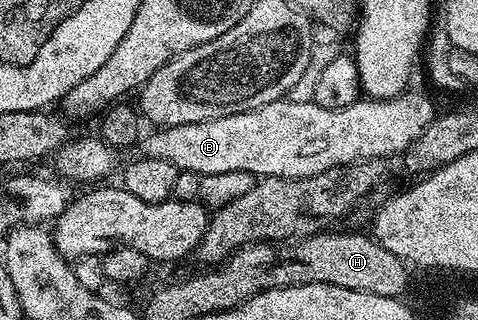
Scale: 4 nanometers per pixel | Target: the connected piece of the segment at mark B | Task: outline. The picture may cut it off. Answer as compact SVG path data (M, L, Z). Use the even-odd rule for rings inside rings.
M406 90L393 99L360 98L342 109L328 109L313 101L293 102L282 98L267 102L255 110L239 114L227 114L223 118L211 118L211 122L187 122L187 126L171 126L153 130L150 136L139 140L140 158L163 158L182 172L196 172L199 176L224 174L228 171L250 171L258 178L274 176L298 180L331 170L335 166L353 164L357 160L379 160L397 158L410 148L427 130L435 118L433 104L425 96Z

